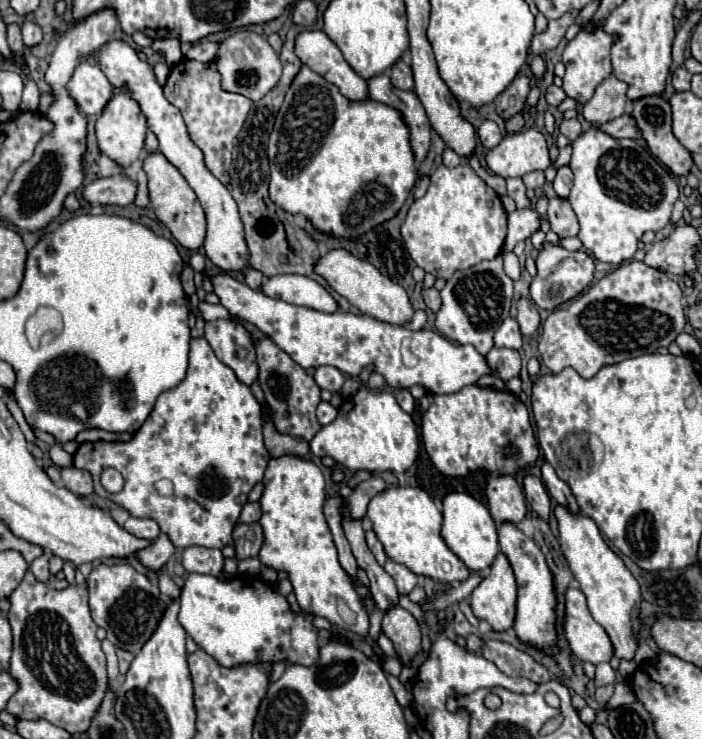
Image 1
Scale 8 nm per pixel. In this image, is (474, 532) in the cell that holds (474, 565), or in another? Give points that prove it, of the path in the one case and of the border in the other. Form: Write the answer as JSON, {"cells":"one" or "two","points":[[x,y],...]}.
{"cells":"one","points":[[472,549]]}

